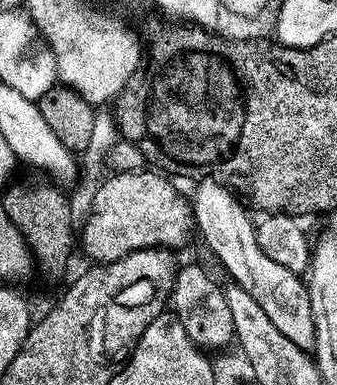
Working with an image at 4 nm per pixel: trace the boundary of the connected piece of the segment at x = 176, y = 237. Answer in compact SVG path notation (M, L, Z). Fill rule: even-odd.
M130 171L134 173L118 173L115 177L107 176L105 180L101 182L98 186L98 190L96 191L96 197L92 200L91 211L85 220L81 222L80 225L80 249L82 245L82 249L87 253L89 260L94 263L105 263L107 261L114 260L115 257L123 257L125 253L134 253L137 249L148 249L151 247L165 247L171 251L179 251L178 249L182 249L191 244L192 236L195 230L195 220L192 212L192 205L189 200L186 201L181 197L180 194L177 193L176 190L173 189L172 186L169 185L168 182L165 181L167 178L163 176L161 172L153 171L154 173L136 173L140 171Z

